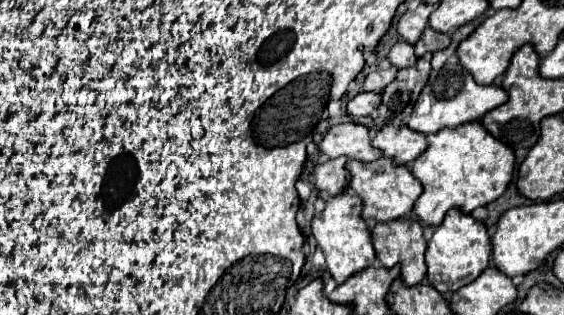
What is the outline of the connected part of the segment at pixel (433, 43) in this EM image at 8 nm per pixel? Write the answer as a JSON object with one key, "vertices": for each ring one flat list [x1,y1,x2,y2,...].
{"vertices":[[426,28,424,34,420,36,420,40,414,44,414,50,416,50,416,56,424,56,426,52,438,52,438,50,444,50,448,48,450,44,450,36,448,34,442,34,442,32,436,32,434,28]]}

